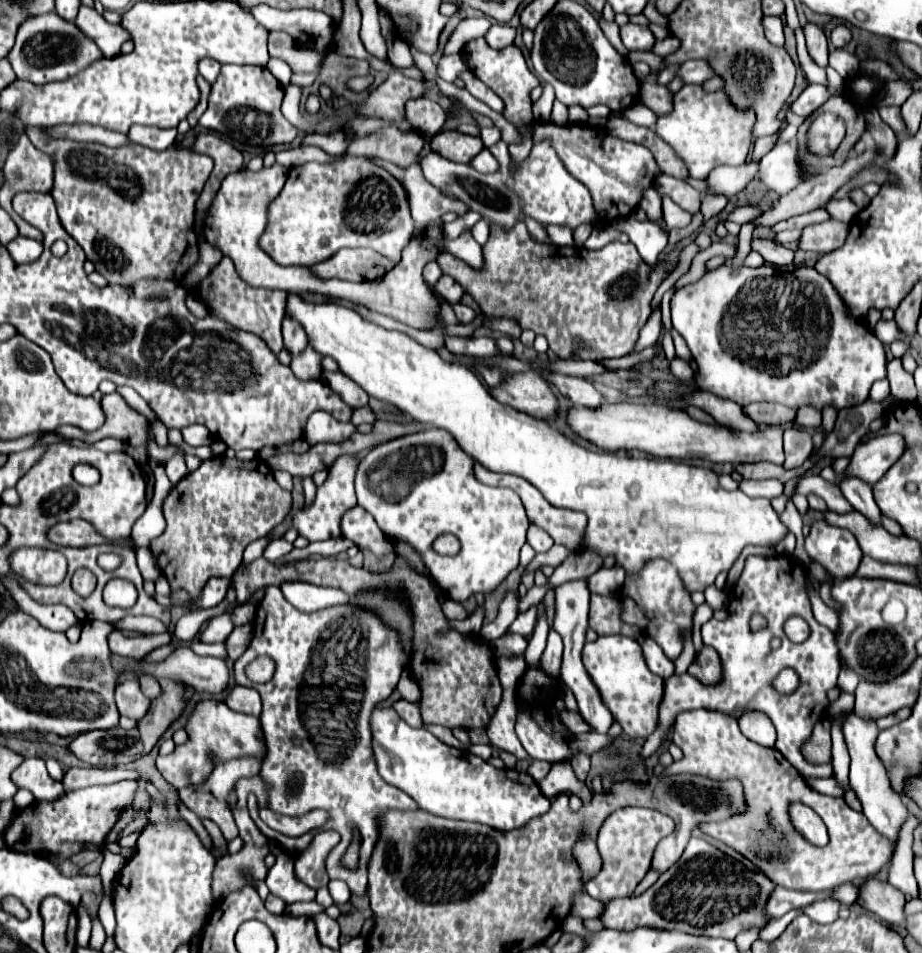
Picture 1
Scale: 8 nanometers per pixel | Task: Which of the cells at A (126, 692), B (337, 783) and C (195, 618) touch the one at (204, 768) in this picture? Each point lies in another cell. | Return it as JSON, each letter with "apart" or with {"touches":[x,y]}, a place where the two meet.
{"A":"apart","B":{"touches":[262,737]},"C":"apart"}

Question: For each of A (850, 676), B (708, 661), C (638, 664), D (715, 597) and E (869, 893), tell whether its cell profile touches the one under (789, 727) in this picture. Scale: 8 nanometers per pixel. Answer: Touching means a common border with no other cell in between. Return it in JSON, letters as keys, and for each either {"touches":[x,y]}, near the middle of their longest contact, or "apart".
{"A":{"touches":[839,672]},"B":{"touches":[721,669]},"C":{"touches":[658,712]},"D":{"touches":[727,600]},"E":"apart"}

